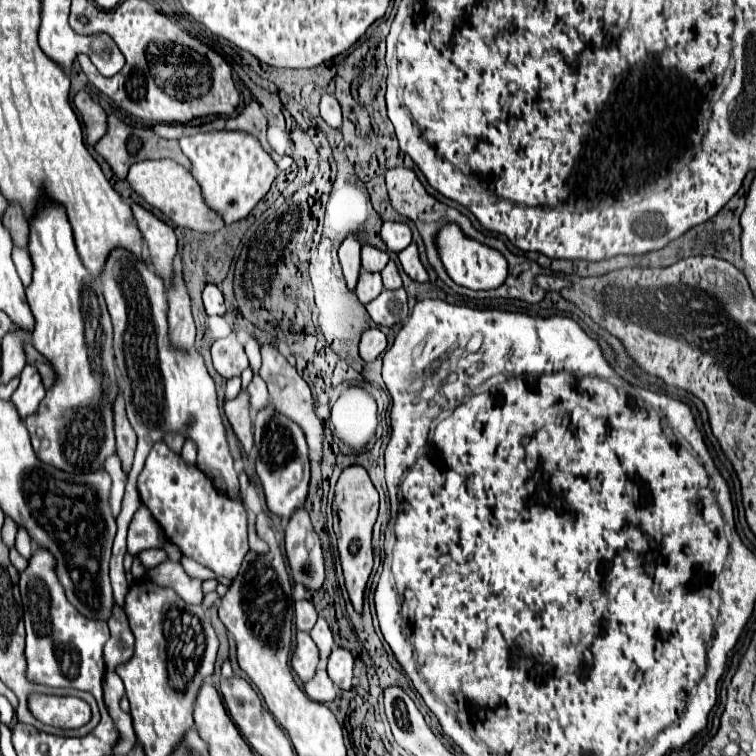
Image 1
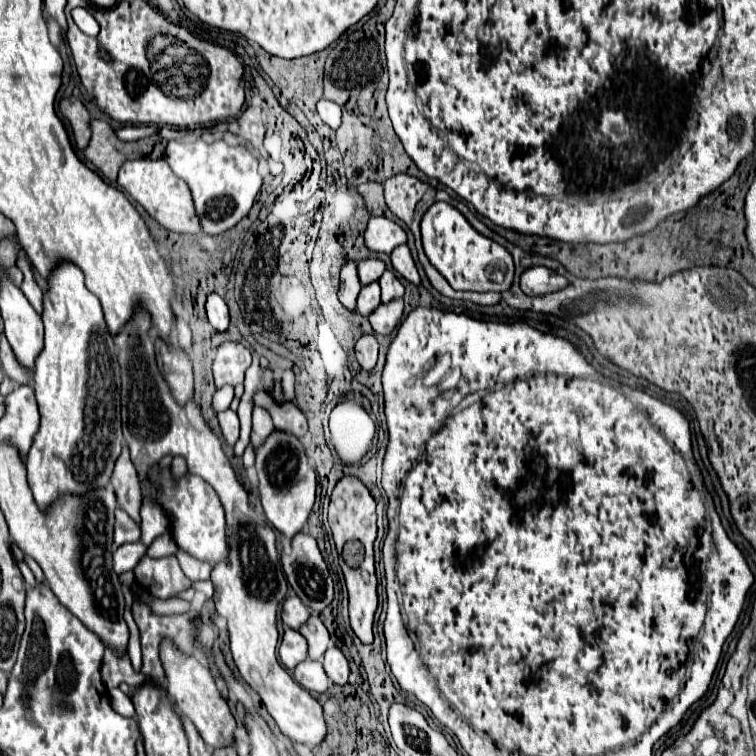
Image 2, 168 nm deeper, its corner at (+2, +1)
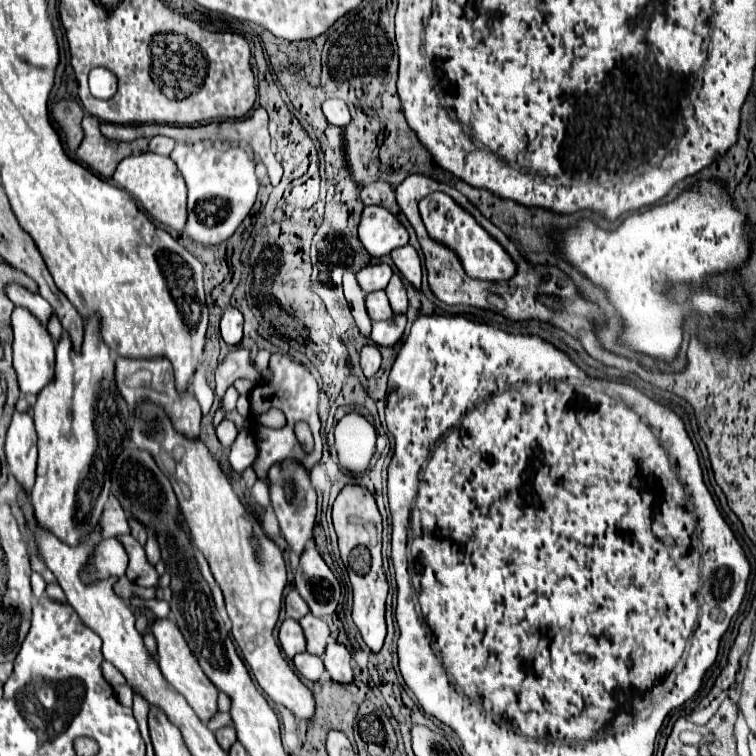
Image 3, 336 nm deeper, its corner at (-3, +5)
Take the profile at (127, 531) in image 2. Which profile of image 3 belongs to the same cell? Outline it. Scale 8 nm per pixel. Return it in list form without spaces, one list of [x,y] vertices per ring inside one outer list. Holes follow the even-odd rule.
[[[110,496],[104,514],[102,514],[102,536],[104,538],[116,538],[120,534],[130,534],[130,526],[128,526],[128,518],[120,506],[120,502]]]

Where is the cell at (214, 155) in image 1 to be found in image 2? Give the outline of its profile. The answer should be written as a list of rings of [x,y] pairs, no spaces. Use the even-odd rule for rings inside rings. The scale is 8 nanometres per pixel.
[[[171,140],[165,148],[165,160],[171,170],[183,178],[193,194],[195,212],[201,220],[201,230],[205,234],[223,234],[233,228],[253,206],[259,188],[261,174],[257,172],[257,160],[245,146],[229,146],[223,140],[217,142],[177,142]]]

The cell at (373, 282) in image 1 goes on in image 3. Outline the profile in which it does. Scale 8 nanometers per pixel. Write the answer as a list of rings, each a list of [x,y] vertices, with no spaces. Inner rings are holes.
[[[376,290],[366,294],[366,308],[372,320],[386,320],[392,316],[392,308],[388,304],[388,296],[384,290]]]

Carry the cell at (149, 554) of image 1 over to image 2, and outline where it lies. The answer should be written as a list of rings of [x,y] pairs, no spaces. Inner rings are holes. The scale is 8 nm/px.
[[[141,542],[123,544],[123,546],[115,548],[115,552],[113,552],[113,570],[117,574],[133,570],[135,564],[139,562],[139,558],[145,554],[145,550],[147,550],[147,546],[141,544]]]

